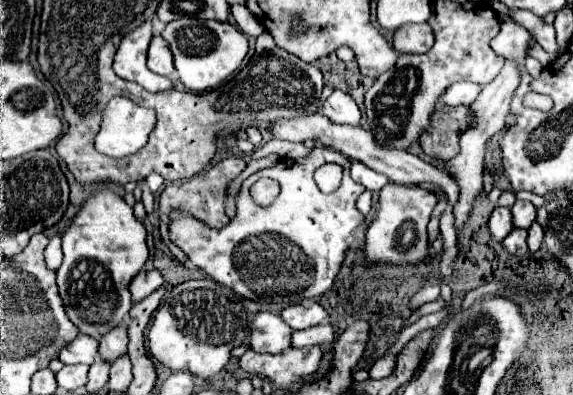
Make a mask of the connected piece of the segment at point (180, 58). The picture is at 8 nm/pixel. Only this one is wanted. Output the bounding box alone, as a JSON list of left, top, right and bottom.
[162,16,248,92]

